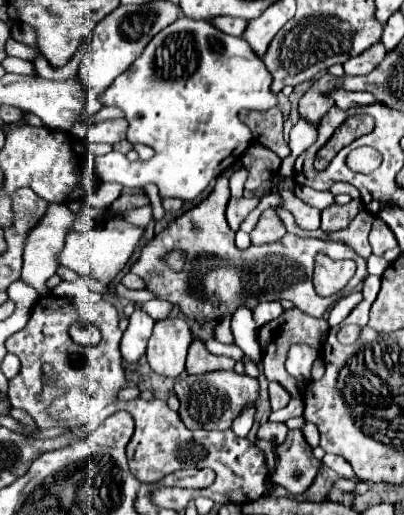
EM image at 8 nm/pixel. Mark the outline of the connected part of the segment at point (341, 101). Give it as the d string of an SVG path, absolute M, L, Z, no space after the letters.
M331 89L329 93L325 93L325 97L333 99L335 105L341 109L351 109L357 105L369 105L377 101L371 93L349 93L345 89Z

